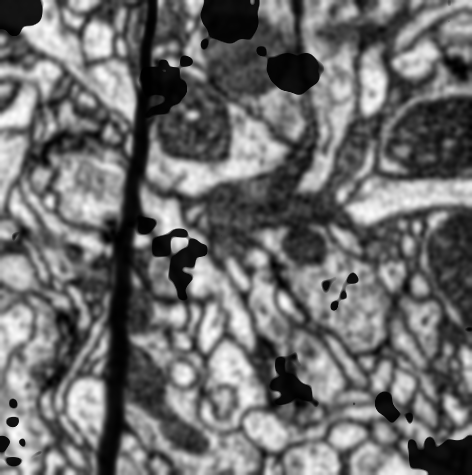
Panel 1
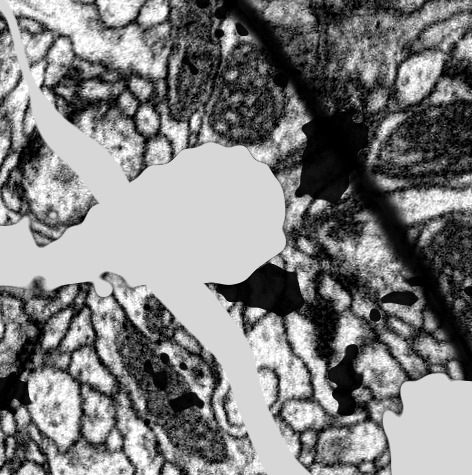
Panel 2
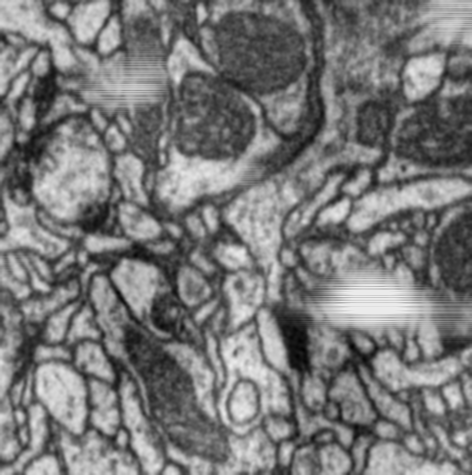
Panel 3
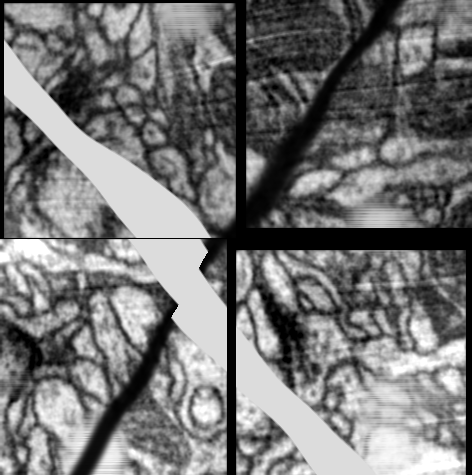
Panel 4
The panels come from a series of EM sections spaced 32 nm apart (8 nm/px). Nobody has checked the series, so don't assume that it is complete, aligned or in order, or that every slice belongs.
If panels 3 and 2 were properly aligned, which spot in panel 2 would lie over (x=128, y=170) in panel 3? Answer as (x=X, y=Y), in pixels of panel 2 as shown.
(x=157, y=152)

